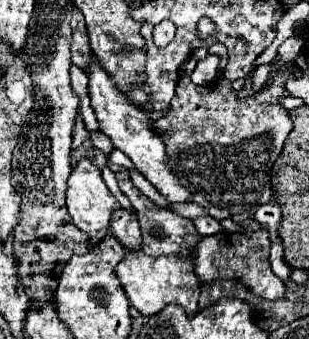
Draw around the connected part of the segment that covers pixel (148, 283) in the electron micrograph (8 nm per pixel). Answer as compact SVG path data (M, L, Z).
M127 252L121 264L117 264L117 278L121 280L121 286L129 298L129 304L145 318L155 316L161 312L167 304L179 304L187 316L195 316L199 306L199 280L193 272L193 260L187 260L181 256L159 256L151 258L143 252Z

